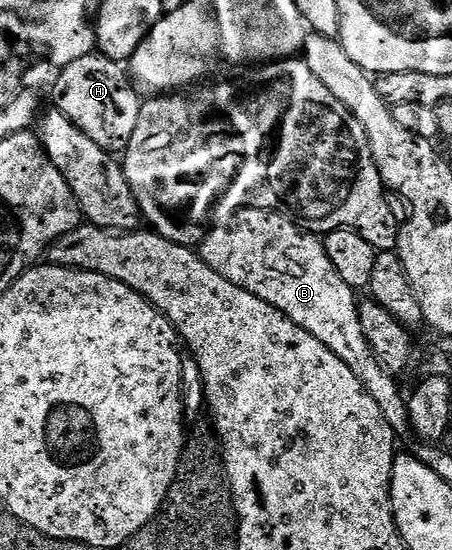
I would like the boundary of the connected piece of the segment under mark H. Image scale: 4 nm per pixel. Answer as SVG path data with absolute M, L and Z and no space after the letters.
M94 53L71 61L71 65L60 68L56 74L52 106L71 117L71 121L75 121L75 125L79 125L79 129L104 151L124 153L129 147L131 133L135 133L135 125L139 125L143 102L142 96L137 96L139 91L130 72L106 55Z

